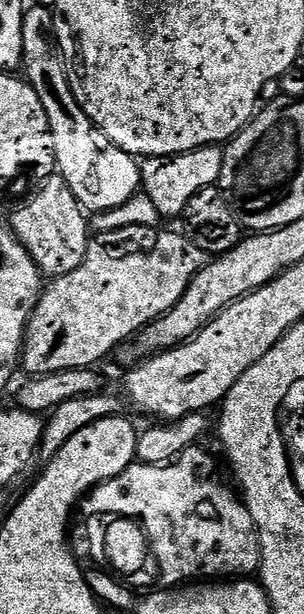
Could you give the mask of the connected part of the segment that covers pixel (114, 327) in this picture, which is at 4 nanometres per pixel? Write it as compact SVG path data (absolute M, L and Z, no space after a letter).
M157 231L156 237L152 240L152 245L145 252L128 252L125 256L119 256L118 253L112 252L111 244L116 244L122 239L119 232L102 232L93 235L88 242L86 250L86 258L84 264L78 266L78 270L74 270L65 276L57 276L51 281L52 284L43 289L40 294L40 301L36 303L36 307L32 309L32 316L28 319L28 328L24 331L24 347L22 349L22 368L28 371L29 377L45 376L46 374L54 374L58 370L74 370L75 368L91 368L99 365L99 360L103 356L108 356L123 340L131 341L147 324L153 324L159 316L165 316L169 310L178 302L178 298L182 298L182 294L186 294L186 286L190 286L190 282L195 278L205 264L208 263L210 257L207 252L198 250L198 246L194 246L194 242L190 242L183 231L176 232L160 232Z

